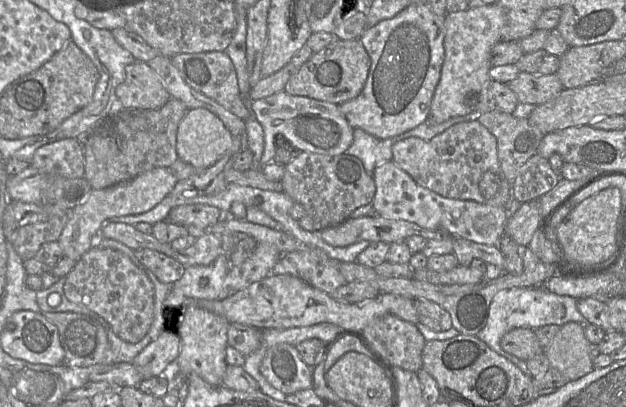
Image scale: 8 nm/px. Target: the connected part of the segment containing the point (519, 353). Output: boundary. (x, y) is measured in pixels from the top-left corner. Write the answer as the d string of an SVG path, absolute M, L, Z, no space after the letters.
M514 328L501 338L501 347L507 353L527 361L544 352L535 330Z

